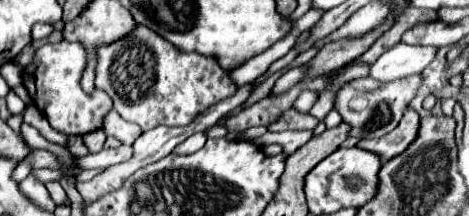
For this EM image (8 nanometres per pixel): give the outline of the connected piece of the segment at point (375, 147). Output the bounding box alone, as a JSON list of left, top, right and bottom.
[356,107,420,163]

